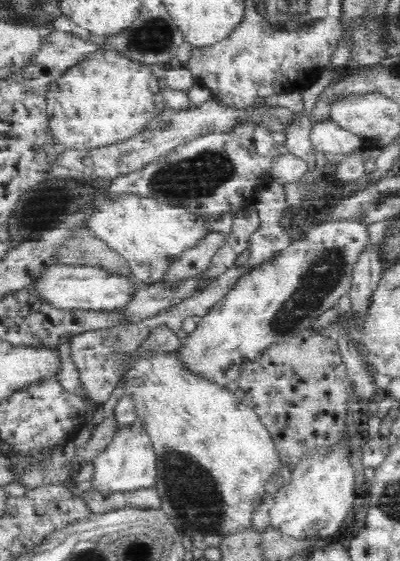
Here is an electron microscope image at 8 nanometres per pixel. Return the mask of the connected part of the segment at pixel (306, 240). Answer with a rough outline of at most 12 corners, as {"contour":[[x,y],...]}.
{"contour":[[313,226],[243,275],[176,356],[221,385],[312,328],[368,243]]}

